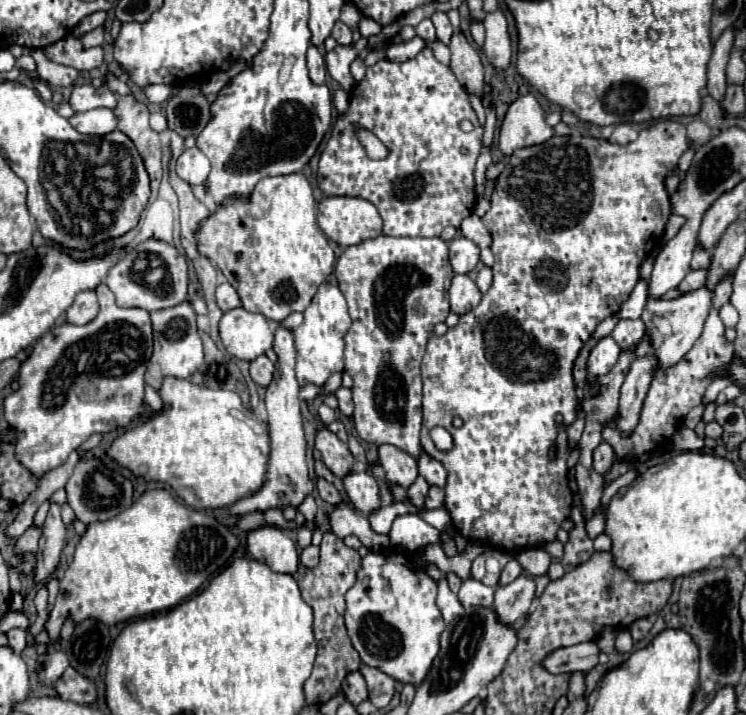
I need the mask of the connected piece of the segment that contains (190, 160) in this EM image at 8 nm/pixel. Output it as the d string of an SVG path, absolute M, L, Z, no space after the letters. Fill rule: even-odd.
M185 148L185 152L177 158L177 174L191 186L203 184L209 170L211 164L199 148Z

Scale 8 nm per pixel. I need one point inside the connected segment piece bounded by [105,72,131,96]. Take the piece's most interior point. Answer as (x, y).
(118, 86)

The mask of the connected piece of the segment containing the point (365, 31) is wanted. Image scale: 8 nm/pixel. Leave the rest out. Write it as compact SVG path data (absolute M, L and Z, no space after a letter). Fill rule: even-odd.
M363 17L358 25L358 30L361 36L369 37L381 32L381 25L377 24L374 20L370 18Z

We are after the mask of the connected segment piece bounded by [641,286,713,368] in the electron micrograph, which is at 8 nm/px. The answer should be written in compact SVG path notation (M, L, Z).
M707 286L683 294L677 300L647 300L641 320L645 322L645 328L651 332L651 344L655 356L659 358L659 368L677 364L691 350L695 340L703 332L703 324L709 316L711 302L713 302L713 290Z

